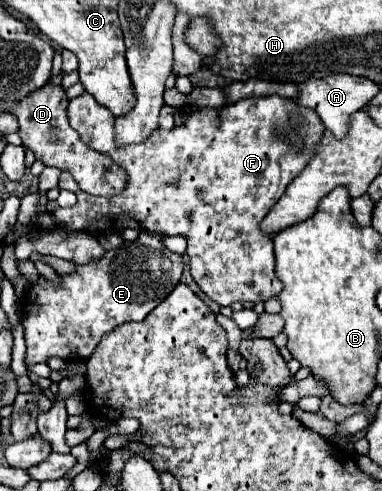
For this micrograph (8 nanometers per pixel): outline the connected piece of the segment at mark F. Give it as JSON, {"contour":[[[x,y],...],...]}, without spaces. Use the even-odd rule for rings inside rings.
{"contour":[[[82,93],[80,97],[72,99],[68,105],[68,119],[70,125],[78,131],[82,143],[90,149],[108,155],[118,167],[126,171],[126,187],[120,195],[114,197],[94,197],[76,185],[70,173],[60,175],[60,189],[68,189],[76,193],[78,201],[74,207],[58,209],[56,213],[44,213],[36,217],[36,231],[88,231],[92,235],[104,233],[120,233],[124,229],[138,229],[138,231],[152,231],[162,235],[184,235],[188,239],[188,257],[190,257],[190,275],[196,285],[218,305],[230,305],[234,301],[268,301],[270,297],[278,297],[284,289],[282,281],[274,273],[274,247],[264,233],[260,233],[260,221],[266,213],[276,205],[276,201],[284,195],[286,187],[292,179],[304,169],[308,159],[314,155],[314,147],[324,133],[322,121],[316,117],[312,109],[304,109],[294,105],[292,99],[284,99],[278,95],[268,97],[250,97],[240,99],[234,105],[226,105],[220,109],[188,109],[184,111],[184,125],[174,127],[172,131],[156,129],[146,143],[128,145],[124,149],[116,149],[112,129],[114,117],[96,103],[90,93]],[[300,111],[304,117],[302,125],[290,125],[290,113]],[[280,125],[286,131],[298,129],[302,139],[302,151],[294,151],[290,141],[296,133],[284,139],[274,135],[274,127]]]}

